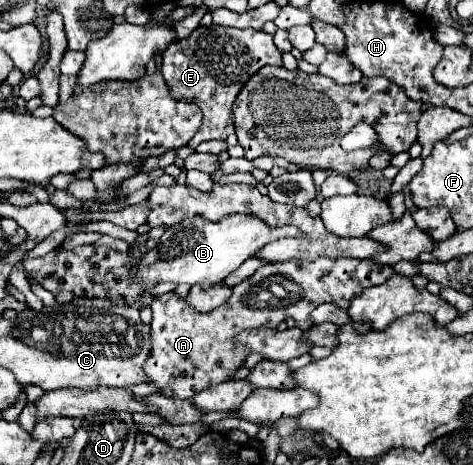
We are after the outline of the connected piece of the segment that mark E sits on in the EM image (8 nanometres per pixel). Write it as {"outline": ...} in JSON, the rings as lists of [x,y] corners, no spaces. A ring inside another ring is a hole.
{"outline":[[[218,25],[198,27],[188,39],[172,43],[162,53],[162,75],[172,97],[192,101],[204,113],[200,129],[188,143],[192,149],[202,141],[226,139],[234,133],[232,103],[246,79],[264,65],[282,65],[282,59],[272,43],[272,35],[256,29],[230,29]]]}

